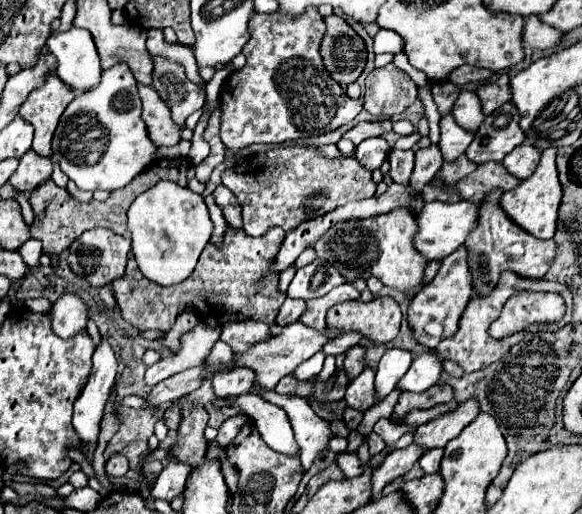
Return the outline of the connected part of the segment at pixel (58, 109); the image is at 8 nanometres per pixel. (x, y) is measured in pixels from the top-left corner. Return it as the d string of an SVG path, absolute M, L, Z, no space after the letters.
M48 72L44 84L28 94L24 104L20 106L20 116L34 126L34 142L32 150L40 156L50 156L50 140L58 126L62 112L68 102L76 96L70 86L66 86L56 72Z

